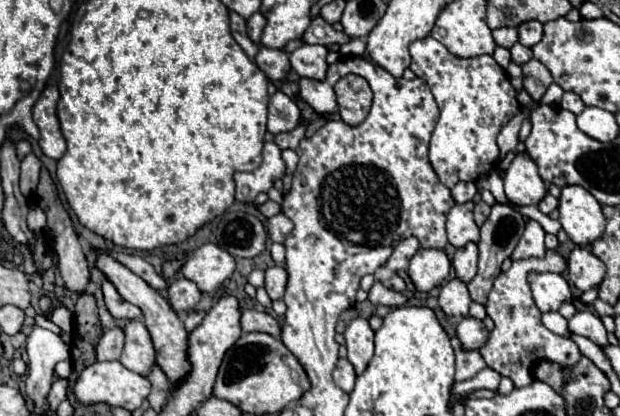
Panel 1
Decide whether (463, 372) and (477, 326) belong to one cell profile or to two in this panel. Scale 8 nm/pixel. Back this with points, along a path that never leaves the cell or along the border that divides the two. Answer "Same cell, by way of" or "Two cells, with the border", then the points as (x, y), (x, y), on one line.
Two cells, with the border (452, 335), (454, 337), (457, 337), (459, 339), (459, 342), (462, 343), (463, 350), (479, 351)

